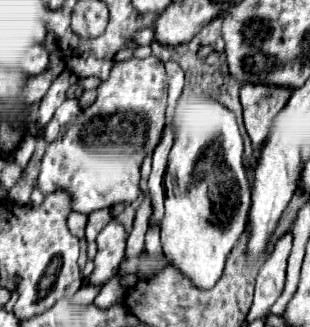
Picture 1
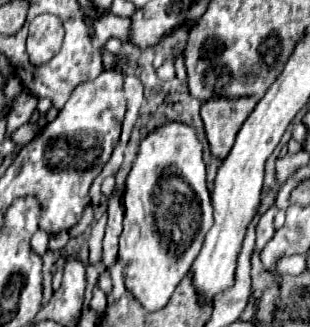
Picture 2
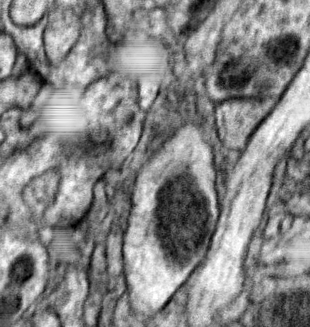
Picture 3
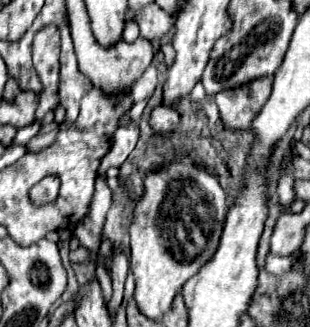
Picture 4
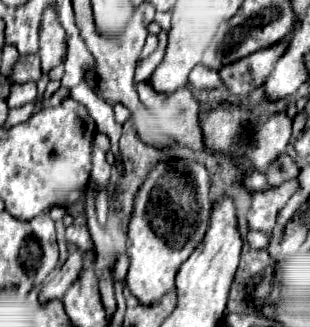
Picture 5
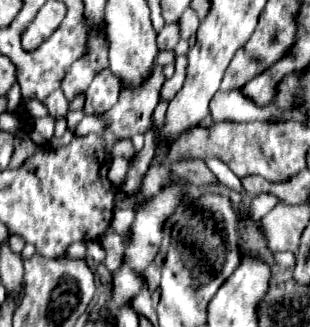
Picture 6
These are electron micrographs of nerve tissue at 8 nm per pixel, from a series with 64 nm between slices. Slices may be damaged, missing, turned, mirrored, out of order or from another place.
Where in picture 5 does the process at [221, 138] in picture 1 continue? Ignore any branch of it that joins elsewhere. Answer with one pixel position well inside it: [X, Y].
[171, 214]

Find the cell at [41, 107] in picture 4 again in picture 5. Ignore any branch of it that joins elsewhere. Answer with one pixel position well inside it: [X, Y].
[54, 37]

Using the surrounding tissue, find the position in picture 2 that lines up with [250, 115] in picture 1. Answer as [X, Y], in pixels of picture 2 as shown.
[210, 131]

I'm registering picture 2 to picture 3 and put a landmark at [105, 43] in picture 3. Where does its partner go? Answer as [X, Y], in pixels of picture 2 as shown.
[88, 48]

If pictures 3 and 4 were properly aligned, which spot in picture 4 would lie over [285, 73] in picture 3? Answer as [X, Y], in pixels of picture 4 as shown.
[273, 58]

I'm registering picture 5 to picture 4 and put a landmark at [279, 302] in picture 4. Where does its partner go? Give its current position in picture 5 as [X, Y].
[264, 278]

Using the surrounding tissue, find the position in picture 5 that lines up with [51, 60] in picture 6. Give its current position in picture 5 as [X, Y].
[33, 19]

